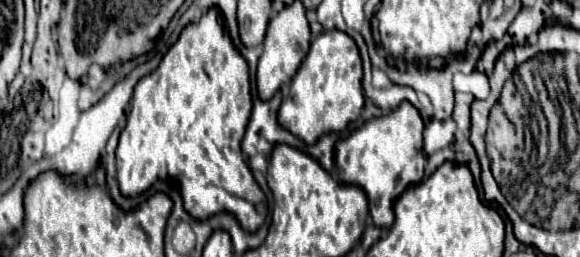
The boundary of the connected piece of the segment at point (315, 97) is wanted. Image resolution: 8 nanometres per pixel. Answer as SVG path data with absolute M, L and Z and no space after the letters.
M337 29L323 31L317 39L313 39L309 55L293 77L291 95L279 109L281 125L289 127L289 131L305 139L305 143L315 143L325 133L343 131L361 115L365 103L361 79L363 67L355 41Z

